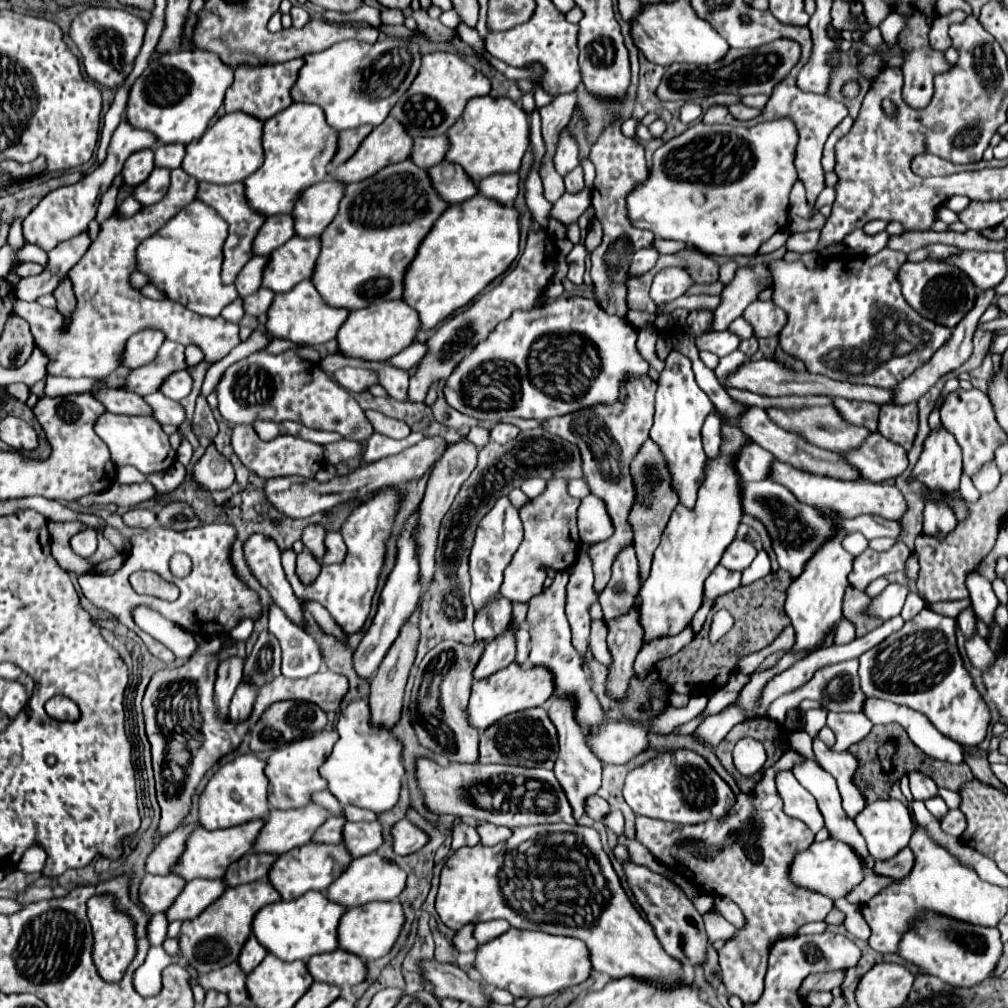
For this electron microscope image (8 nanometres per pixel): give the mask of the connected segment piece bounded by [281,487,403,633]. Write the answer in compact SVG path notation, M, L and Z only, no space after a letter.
M389 487L389 489L381 489L369 501L361 503L341 527L341 535L343 535L343 541L347 545L347 559L341 565L325 565L325 569L321 569L321 575L317 577L317 581L309 587L301 585L297 575L295 575L296 553L292 549L281 552L282 567L295 595L301 601L303 599L319 601L323 607L327 607L331 617L347 633L361 631L367 617L369 617L371 599L373 599L373 593L377 589L379 571L383 567L385 539L389 537L391 523L393 523L393 517L397 513L397 503L399 503L401 495L403 495L401 491L395 491Z

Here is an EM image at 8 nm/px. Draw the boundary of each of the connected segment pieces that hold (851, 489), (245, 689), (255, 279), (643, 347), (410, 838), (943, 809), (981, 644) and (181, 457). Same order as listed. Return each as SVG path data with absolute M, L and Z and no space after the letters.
M781 461L773 463L771 479L785 485L799 501L833 509L837 513L843 513L843 517L881 515L883 519L889 519L889 521L901 521L903 515L907 513L907 501L895 485L881 485L881 483L873 483L873 481L837 481L831 477L821 477L821 475L811 475L811 473L799 471Z
M247 681L239 683L239 689L233 693L231 705L229 705L231 721L243 721L243 719L249 717L249 713L253 709L255 695L257 695L255 685L247 685Z
M251 257L251 261L241 269L241 273L235 279L235 289L241 297L247 297L261 287L261 273L265 263L267 257Z
M647 324L638 330L637 348L642 357L657 371L664 369L665 362L657 358L655 345L660 336L653 324Z
M401 819L391 827L391 837L393 837L393 851L397 855L415 853L427 843L427 835L415 825L411 825L407 819Z
M931 797L925 801L925 807L935 815L935 817L943 817L947 813L947 805L941 797Z
M975 635L975 639L971 639L971 641L967 641L965 643L965 649L967 649L967 655L969 655L971 663L973 665L979 663L979 669L981 671L989 671L993 667L995 653L991 651L991 647L979 635Z
M184 439L180 445L180 447L177 449L177 455L176 455L176 461L179 461L181 464L183 464L185 467L187 467L190 464L192 455L193 455L193 449L191 444L188 442L187 439Z

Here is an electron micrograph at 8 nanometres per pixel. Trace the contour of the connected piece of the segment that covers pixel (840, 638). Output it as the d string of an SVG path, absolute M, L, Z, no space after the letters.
M839 623L835 633L835 645L851 643L855 639L855 625L853 623Z

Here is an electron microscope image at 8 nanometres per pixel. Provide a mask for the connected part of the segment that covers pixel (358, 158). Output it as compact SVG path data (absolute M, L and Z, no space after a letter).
M389 115L381 125L377 125L369 133L369 137L363 141L363 145L355 151L355 157L351 157L351 161L345 161L343 165L339 165L339 169L333 169L329 175L335 181L343 183L343 185L349 185L349 183L373 177L379 169L383 169L383 167L387 167L391 163L399 163L399 161L407 159L409 153L411 153L411 145L413 145L413 139L409 137L409 133L403 129L403 125L399 121L395 121Z

